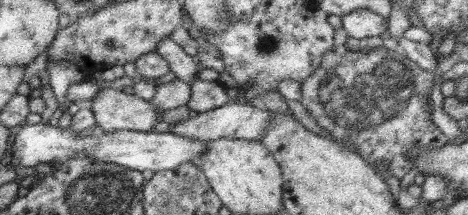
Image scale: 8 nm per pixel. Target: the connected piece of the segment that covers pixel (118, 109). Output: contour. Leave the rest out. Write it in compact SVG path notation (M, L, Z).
M104 85L91 106L98 130L106 132L150 132L159 122L159 111L149 101Z

